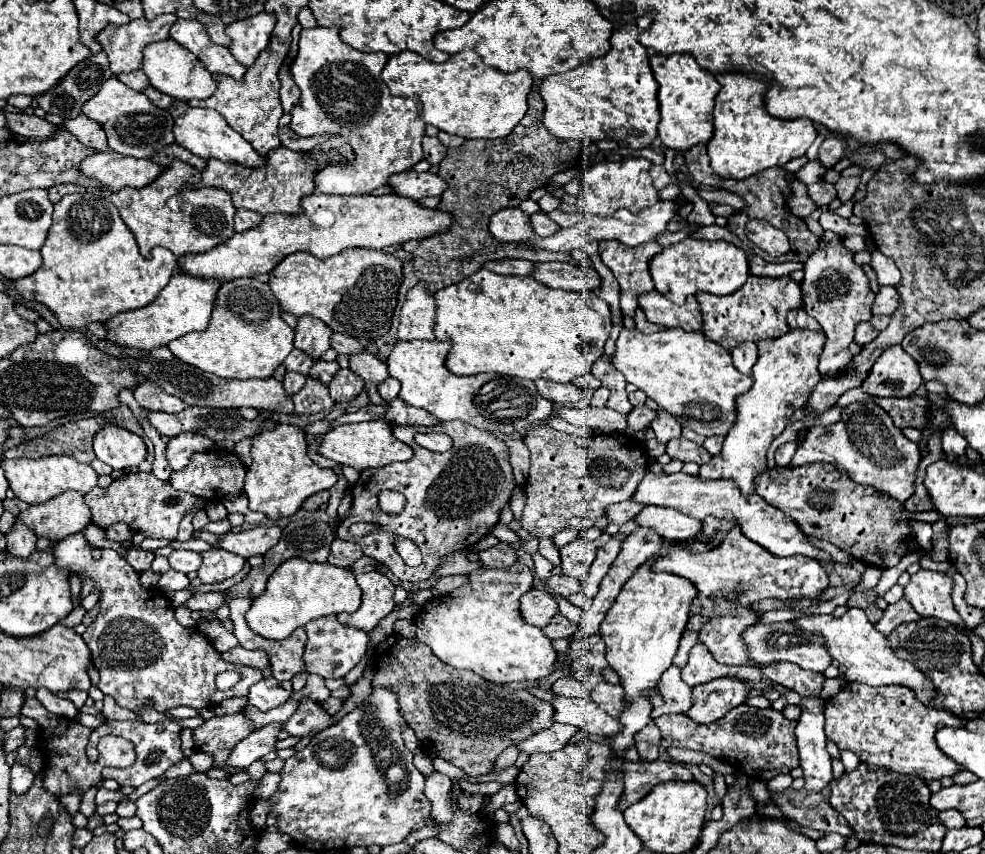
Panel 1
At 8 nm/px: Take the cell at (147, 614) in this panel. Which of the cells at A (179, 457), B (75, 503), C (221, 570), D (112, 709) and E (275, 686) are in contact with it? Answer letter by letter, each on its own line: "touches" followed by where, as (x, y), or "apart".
A: apart
B: touches (68, 536)
C: apart
D: touches (119, 704)
E: touches (251, 686)

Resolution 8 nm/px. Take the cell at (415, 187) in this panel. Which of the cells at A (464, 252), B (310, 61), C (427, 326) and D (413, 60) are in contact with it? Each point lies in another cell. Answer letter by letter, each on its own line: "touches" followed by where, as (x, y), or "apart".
A: touches (444, 181)
B: touches (397, 172)
C: apart
D: apart

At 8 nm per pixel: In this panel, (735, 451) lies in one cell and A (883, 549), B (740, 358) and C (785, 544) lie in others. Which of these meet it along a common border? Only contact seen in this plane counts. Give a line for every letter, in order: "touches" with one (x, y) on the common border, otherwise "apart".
A: touches (755, 477)
B: touches (756, 358)
C: touches (726, 478)

